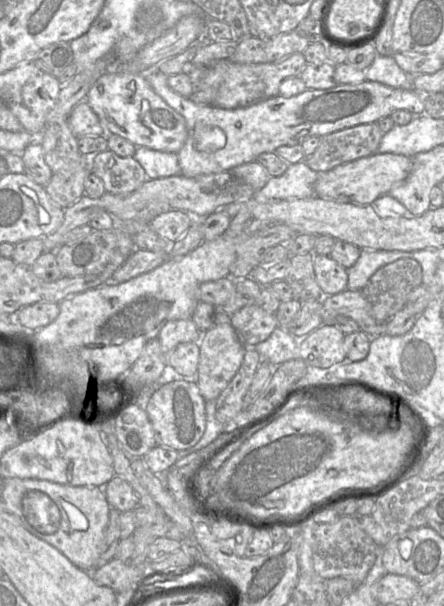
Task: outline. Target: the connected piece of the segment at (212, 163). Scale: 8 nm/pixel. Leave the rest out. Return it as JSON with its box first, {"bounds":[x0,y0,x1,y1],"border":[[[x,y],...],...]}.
{"bounds":[143,69,425,178],"border":[[[156,69],[143,75],[154,92],[185,118],[188,136],[177,155],[180,173],[188,178],[230,171],[235,166],[256,161],[262,153],[275,152],[281,146],[301,145],[305,139],[312,136],[322,137],[357,125],[376,123],[379,119],[390,116],[398,110],[409,111],[415,116],[424,114],[425,109],[423,95],[415,89],[392,88],[367,80],[360,84],[337,85],[330,89],[307,89],[288,98],[277,95],[247,107],[223,109],[208,104],[198,104],[190,98],[181,96],[168,86],[168,76]]]}

